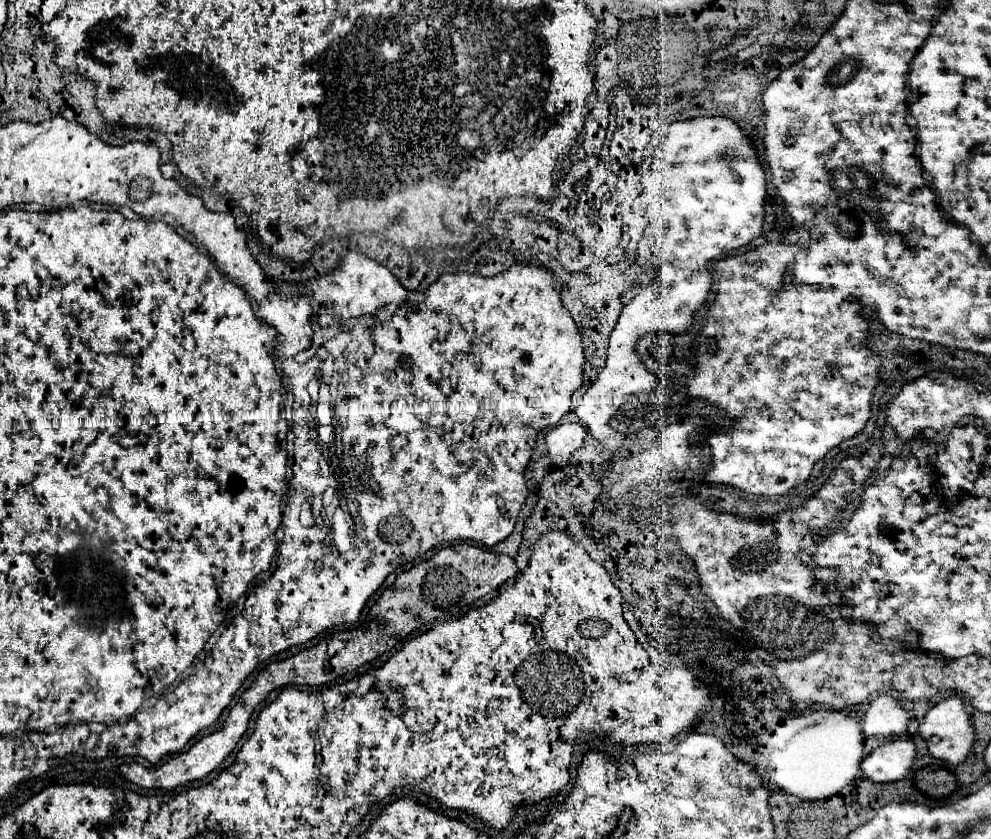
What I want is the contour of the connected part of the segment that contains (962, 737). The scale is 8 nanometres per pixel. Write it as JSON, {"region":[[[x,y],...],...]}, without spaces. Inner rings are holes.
{"region":[[[949,696],[945,700],[941,700],[939,704],[935,704],[919,722],[919,736],[925,740],[931,756],[943,760],[947,766],[961,764],[967,758],[967,754],[971,752],[971,746],[975,740],[975,730],[973,730],[971,718],[969,718],[961,698]]]}

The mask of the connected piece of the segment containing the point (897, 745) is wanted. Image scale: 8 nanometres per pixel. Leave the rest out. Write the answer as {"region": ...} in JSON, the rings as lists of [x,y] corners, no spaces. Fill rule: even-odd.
{"region":[[[895,740],[877,746],[863,758],[861,770],[871,782],[895,782],[901,780],[915,758],[915,746],[909,740]]]}

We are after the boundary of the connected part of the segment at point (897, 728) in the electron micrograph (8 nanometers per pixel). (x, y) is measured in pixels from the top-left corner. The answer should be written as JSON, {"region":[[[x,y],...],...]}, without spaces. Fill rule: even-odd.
{"region":[[[883,694],[871,700],[863,716],[863,732],[877,738],[895,738],[907,732],[909,718],[909,712],[901,706],[899,700]]]}

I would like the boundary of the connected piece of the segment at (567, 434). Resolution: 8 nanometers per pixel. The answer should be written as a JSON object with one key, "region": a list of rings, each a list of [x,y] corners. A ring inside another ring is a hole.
{"region":[[[565,422],[565,424],[555,426],[545,436],[547,456],[555,464],[567,464],[567,460],[573,456],[573,452],[583,446],[585,436],[587,436],[585,428],[577,422]]]}

